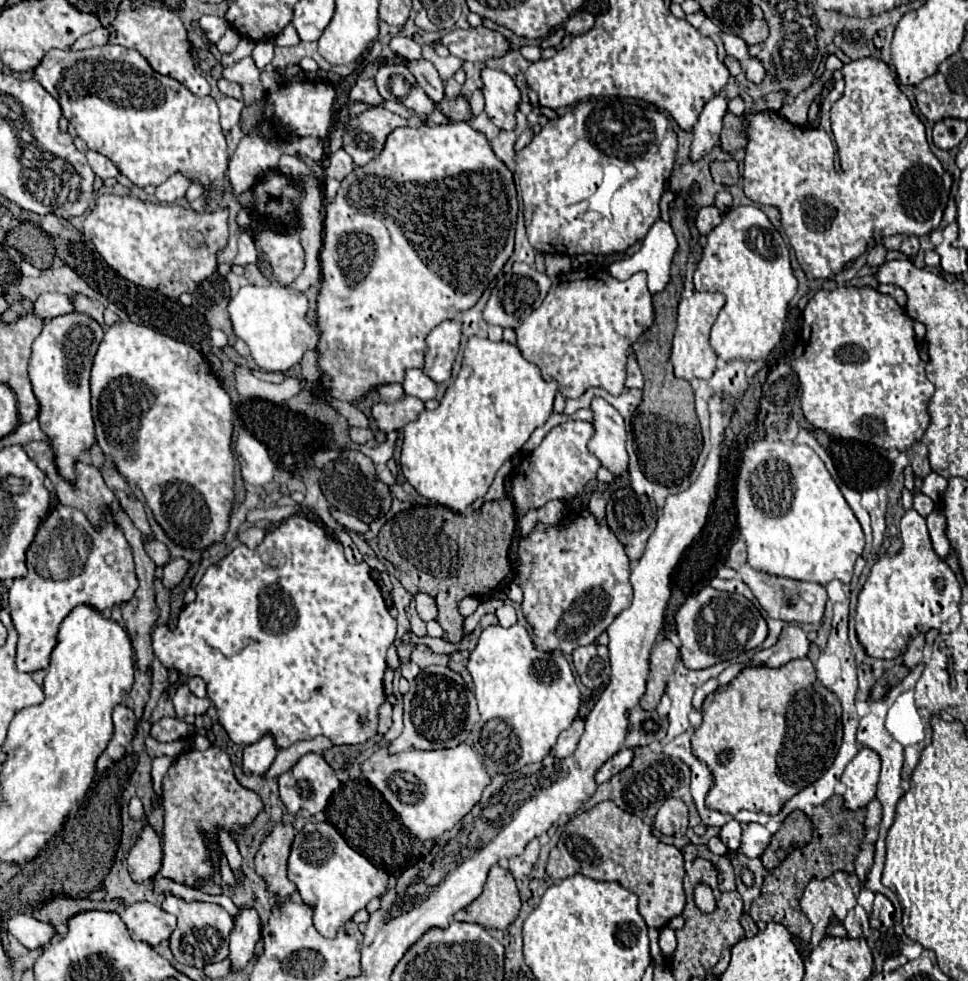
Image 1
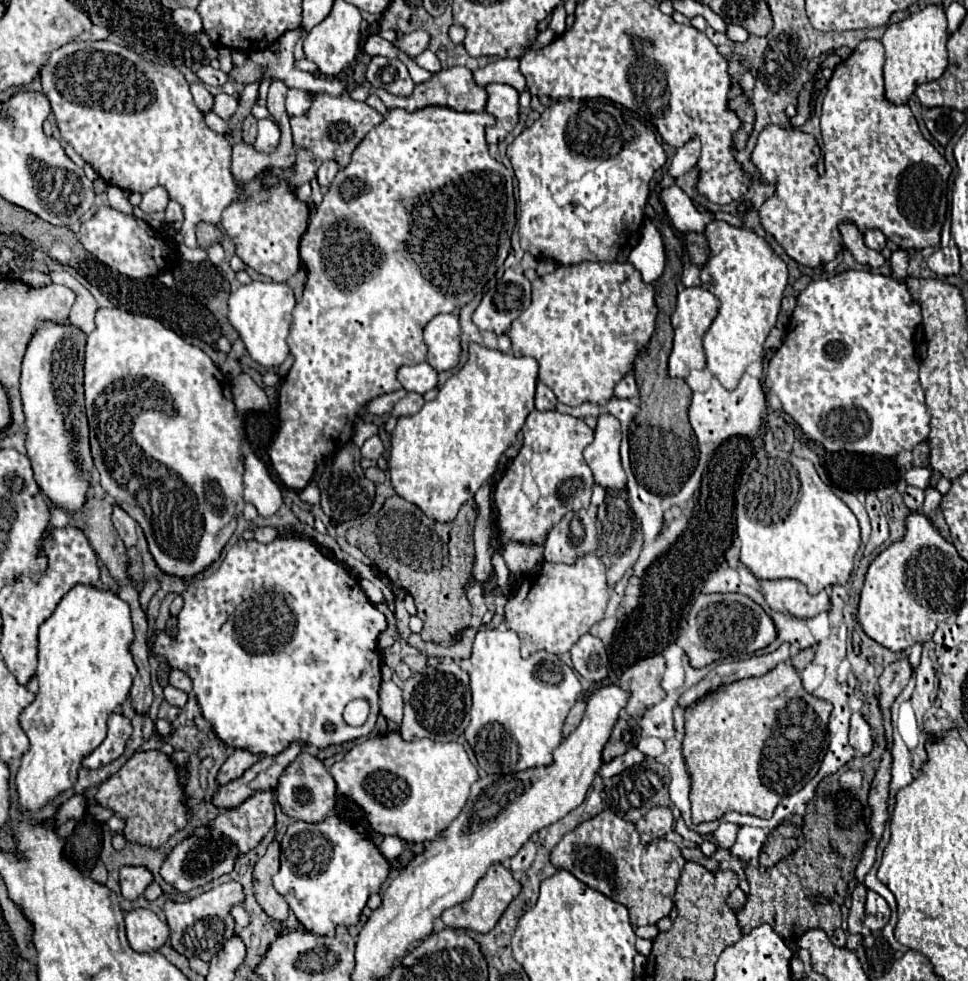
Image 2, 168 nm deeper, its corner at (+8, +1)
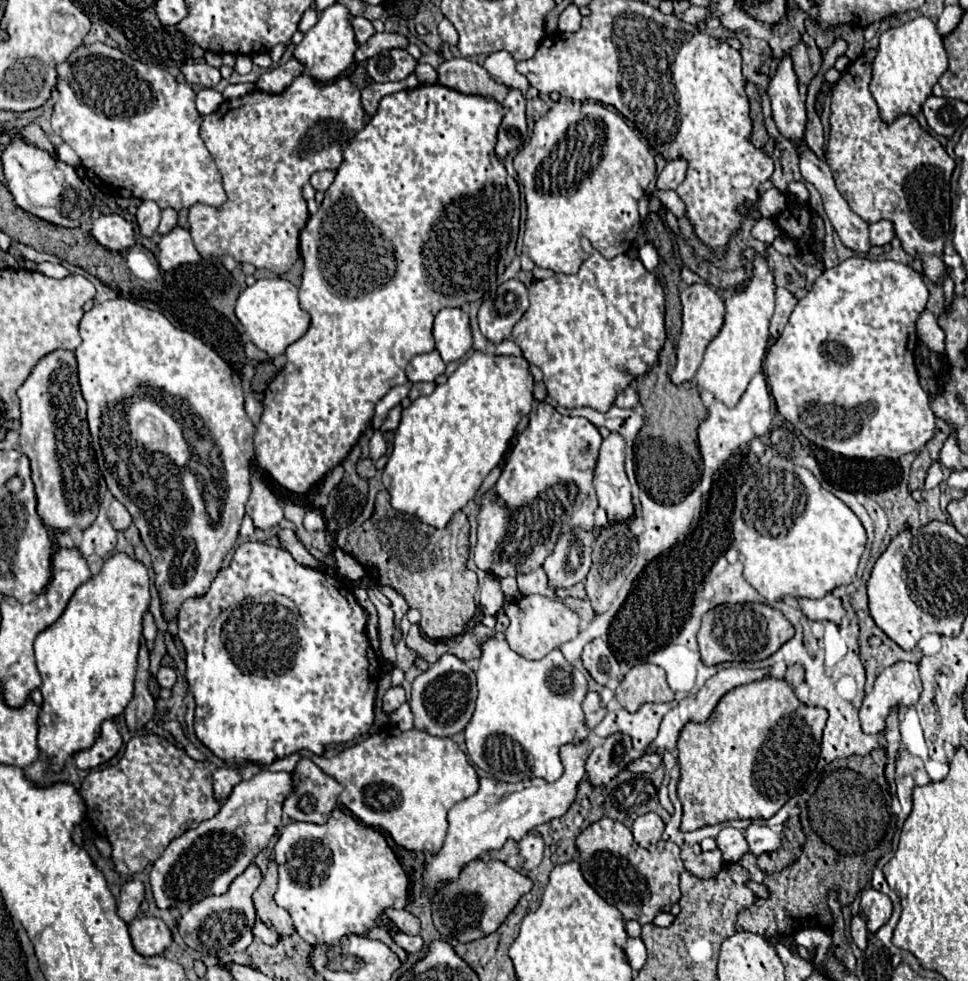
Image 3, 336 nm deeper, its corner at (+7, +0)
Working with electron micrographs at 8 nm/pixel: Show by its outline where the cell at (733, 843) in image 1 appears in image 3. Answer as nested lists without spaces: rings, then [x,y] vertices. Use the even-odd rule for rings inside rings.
[[[731,826],[723,828],[715,840],[727,862],[737,862],[749,850],[743,832],[737,828],[731,828]]]

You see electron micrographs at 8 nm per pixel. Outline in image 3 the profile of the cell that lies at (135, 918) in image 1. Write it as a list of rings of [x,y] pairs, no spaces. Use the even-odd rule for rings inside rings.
[[[137,916],[129,924],[129,934],[135,950],[141,956],[157,956],[171,944],[171,932],[161,918]]]

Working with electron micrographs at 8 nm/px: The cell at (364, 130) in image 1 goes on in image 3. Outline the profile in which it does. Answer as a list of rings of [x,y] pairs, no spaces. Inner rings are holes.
[[[299,76],[281,94],[265,94],[253,90],[237,100],[225,100],[217,112],[203,116],[201,138],[215,158],[223,176],[227,202],[219,208],[195,204],[189,210],[191,238],[205,260],[221,254],[233,256],[237,262],[249,262],[255,268],[265,268],[283,276],[299,258],[299,232],[309,218],[303,186],[317,170],[337,170],[343,162],[343,148],[367,124],[367,112],[361,104],[361,92],[349,78],[337,78],[331,84],[321,84],[309,76]]]

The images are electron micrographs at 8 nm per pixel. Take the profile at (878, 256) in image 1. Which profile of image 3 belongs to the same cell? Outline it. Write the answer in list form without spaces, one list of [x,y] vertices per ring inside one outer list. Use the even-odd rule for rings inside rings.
[[[879,220],[869,226],[871,228],[871,244],[873,246],[885,246],[893,240],[893,226],[887,220]]]

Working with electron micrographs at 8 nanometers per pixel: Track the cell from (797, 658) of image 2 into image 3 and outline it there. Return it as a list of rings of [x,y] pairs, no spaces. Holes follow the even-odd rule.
[[[793,664],[793,666],[789,666],[787,668],[787,674],[785,674],[785,680],[795,688],[797,684],[801,684],[803,682],[803,676],[805,676],[805,672],[803,672],[803,666],[801,664]]]

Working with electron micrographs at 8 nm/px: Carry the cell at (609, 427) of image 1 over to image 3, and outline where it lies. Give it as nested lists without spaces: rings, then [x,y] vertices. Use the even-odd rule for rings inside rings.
[[[611,432],[601,444],[593,474],[599,506],[607,510],[609,520],[627,520],[633,514],[631,486],[623,468],[623,460],[625,440],[621,434]]]

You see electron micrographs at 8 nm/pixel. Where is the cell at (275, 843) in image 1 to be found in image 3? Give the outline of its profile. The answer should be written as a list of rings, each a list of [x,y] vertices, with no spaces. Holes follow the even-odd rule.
[[[269,860],[267,874],[263,876],[259,888],[253,894],[257,918],[261,918],[269,928],[279,932],[281,936],[289,936],[293,932],[291,916],[285,908],[279,908],[273,900],[273,894],[277,890],[277,864],[275,860]]]

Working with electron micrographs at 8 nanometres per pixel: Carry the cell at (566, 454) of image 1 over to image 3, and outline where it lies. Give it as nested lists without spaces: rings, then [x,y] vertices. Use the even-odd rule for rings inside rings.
[[[541,402],[529,418],[529,426],[519,434],[501,478],[493,486],[493,494],[479,506],[479,540],[475,548],[475,562],[481,570],[505,578],[527,574],[543,564],[543,560],[553,552],[553,546],[563,530],[581,526],[585,530],[593,528],[593,512],[597,508],[597,496],[593,488],[593,470],[601,446],[601,434],[587,418],[561,416],[551,404]]]

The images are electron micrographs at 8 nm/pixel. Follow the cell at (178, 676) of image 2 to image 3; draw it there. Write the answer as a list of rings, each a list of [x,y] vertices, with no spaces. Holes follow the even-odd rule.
[[[159,668],[159,672],[157,672],[157,682],[159,682],[159,686],[163,686],[163,688],[173,688],[175,682],[177,682],[175,670],[173,670],[173,668]]]

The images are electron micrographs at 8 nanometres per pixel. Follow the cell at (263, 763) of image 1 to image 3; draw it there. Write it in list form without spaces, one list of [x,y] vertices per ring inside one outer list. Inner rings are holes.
[[[223,766],[213,770],[213,790],[221,802],[233,792],[235,784],[239,782],[241,782],[241,774],[239,774],[239,768],[235,766]]]

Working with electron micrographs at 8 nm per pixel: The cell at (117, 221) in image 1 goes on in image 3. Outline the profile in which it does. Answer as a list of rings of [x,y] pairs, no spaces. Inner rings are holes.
[[[103,214],[93,220],[91,236],[109,252],[123,254],[135,246],[133,224],[119,214]]]

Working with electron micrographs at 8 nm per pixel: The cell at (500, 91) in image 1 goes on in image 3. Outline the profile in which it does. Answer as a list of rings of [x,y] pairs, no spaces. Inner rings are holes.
[[[509,88],[509,94],[501,102],[501,106],[507,108],[507,114],[503,116],[503,122],[499,126],[499,138],[495,152],[505,158],[509,152],[517,150],[527,132],[527,120],[525,120],[525,98],[517,88]]]

